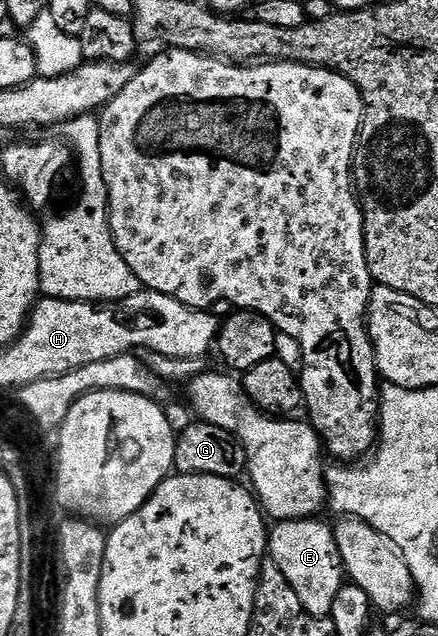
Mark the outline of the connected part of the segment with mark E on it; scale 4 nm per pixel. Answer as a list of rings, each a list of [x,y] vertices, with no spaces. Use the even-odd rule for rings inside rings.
[[[319,518],[285,519],[277,522],[268,533],[267,554],[270,562],[282,569],[282,577],[290,581],[290,589],[298,593],[302,609],[319,619],[327,619],[334,609],[334,596],[346,582],[344,562],[338,553],[336,533]]]

